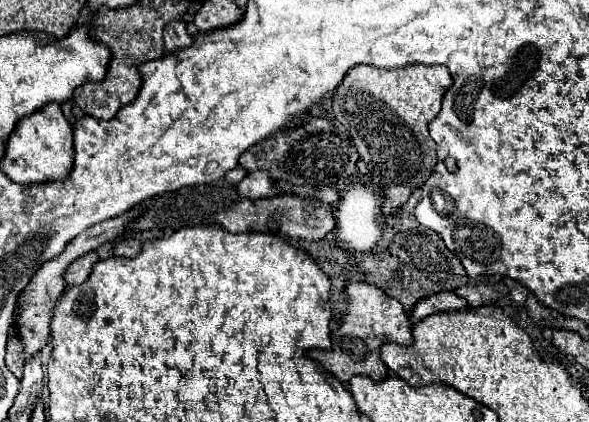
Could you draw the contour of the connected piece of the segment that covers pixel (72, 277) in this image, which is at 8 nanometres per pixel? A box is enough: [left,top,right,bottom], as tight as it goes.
[63,252,97,288]

